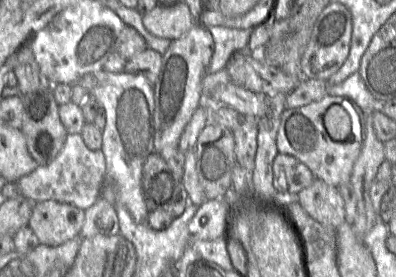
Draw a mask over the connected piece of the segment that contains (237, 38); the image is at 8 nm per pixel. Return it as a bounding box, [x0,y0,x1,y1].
[207,26,253,73]

